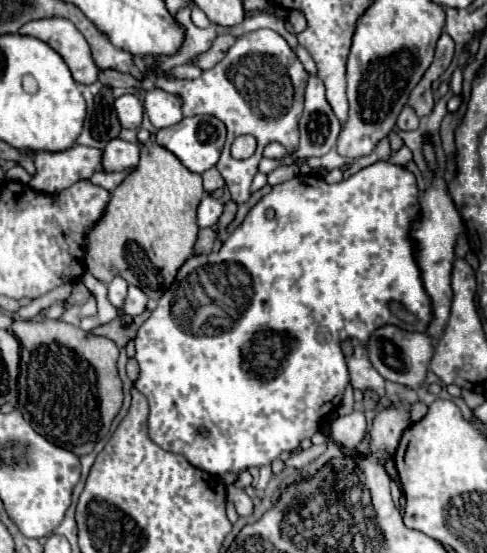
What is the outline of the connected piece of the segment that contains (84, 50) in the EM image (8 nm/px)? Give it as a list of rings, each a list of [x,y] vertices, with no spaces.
[[[41,18],[27,22],[19,34],[27,34],[47,42],[55,52],[61,54],[69,66],[75,82],[93,84],[97,80],[99,68],[91,58],[91,50],[83,34],[65,18]]]

